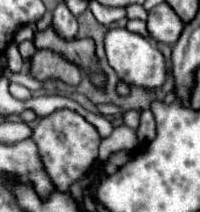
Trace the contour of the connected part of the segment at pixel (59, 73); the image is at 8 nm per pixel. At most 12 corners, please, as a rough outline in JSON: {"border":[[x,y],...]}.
{"border":[[37,50],[31,76],[77,86],[79,66],[51,50]]}

